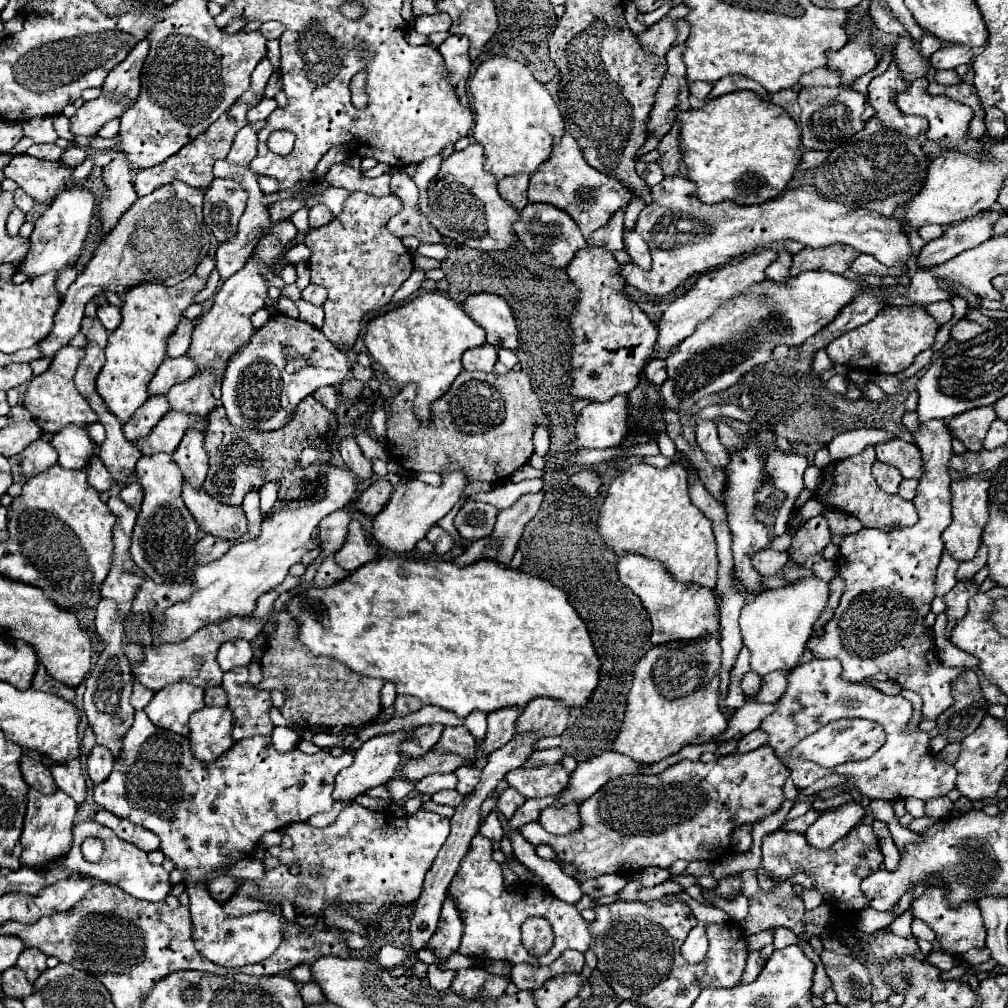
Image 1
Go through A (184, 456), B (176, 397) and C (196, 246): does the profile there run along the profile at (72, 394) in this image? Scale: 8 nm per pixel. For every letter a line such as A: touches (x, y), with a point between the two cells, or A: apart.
A: apart
B: apart
C: touches (60, 349)

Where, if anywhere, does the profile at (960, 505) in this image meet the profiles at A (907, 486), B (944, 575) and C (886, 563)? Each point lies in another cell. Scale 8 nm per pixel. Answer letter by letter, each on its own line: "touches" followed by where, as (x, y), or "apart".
A: apart
B: touches (952, 556)
C: touches (951, 516)

